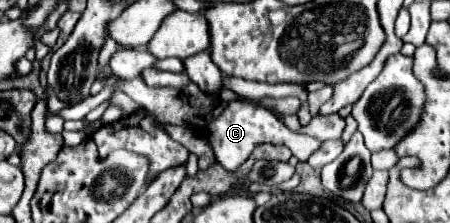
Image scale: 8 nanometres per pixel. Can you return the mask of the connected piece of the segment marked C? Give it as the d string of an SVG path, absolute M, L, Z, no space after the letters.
M229 102L227 110L215 118L205 130L203 130L203 136L209 138L213 150L215 150L215 156L219 160L219 164L225 168L225 170L237 170L247 158L249 154L253 152L253 148L257 144L279 144L279 146L287 146L293 156L301 162L309 160L309 156L321 146L319 140L311 138L311 136L303 136L303 134L297 134L297 132L291 132L283 122L279 122L279 118L265 110L265 108L259 108L259 106L253 106L249 102Z

